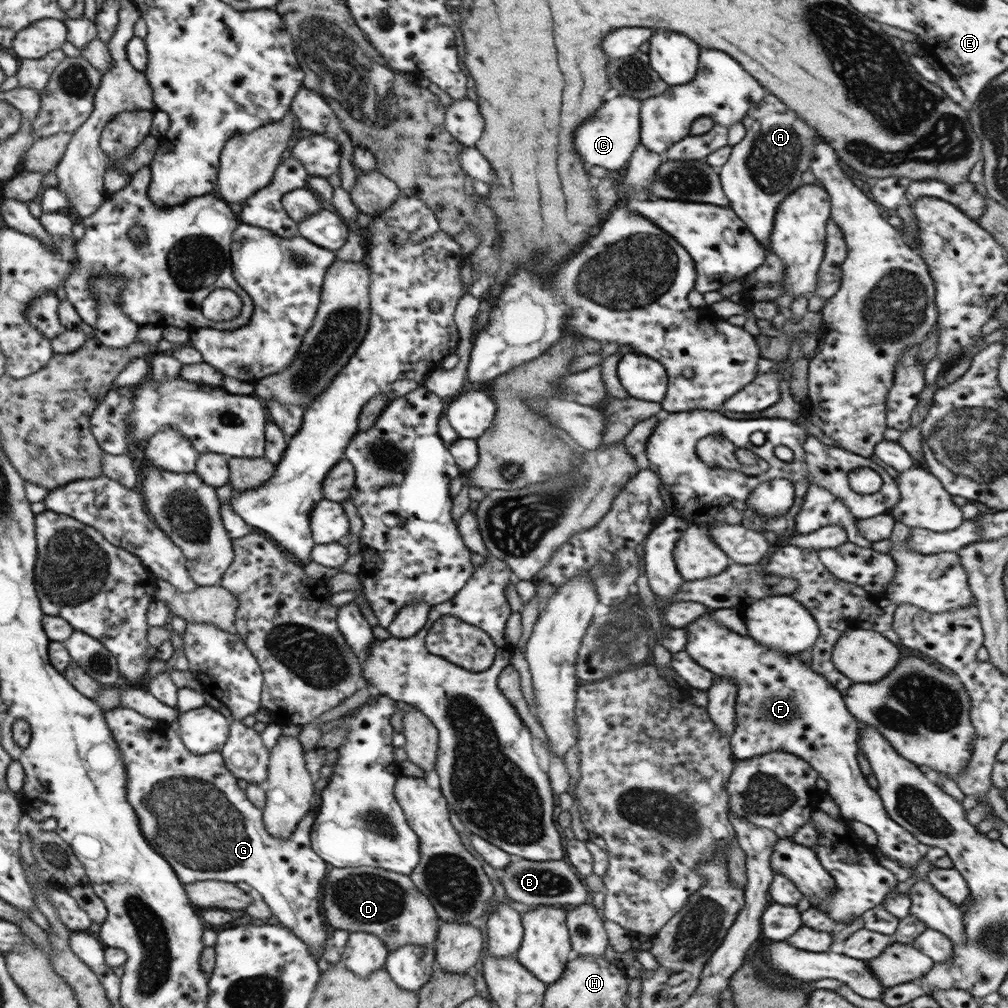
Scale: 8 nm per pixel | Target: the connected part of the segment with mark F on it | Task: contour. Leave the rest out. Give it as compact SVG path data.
M707 609L698 620L686 626L685 651L706 670L718 676L731 678L737 686L735 702L735 731L731 734L731 749L735 759L746 760L762 756L769 752L782 751L793 754L805 760L819 777L828 782L827 793L835 800L840 809L841 816L848 820L858 820L874 829L878 835L878 848L890 858L900 862L900 866L910 868L911 876L915 875L916 866L922 857L928 853L928 846L918 842L900 823L894 822L886 812L881 796L876 789L868 785L856 755L858 754L858 735L860 722L846 708L843 694L828 682L824 675L818 674L810 663L804 663L798 656L781 653L776 649L758 644L749 636L741 636L729 628L716 622L709 614L712 609Z

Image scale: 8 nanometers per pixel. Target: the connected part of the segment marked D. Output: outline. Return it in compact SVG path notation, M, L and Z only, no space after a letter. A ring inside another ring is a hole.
M368 866L352 868L330 867L323 882L322 891L322 916L324 916L326 923L332 929L345 930L349 933L367 932L375 934L390 951L399 949L400 946L407 944L432 946L435 942L441 920L434 911L430 900L418 890L418 887L414 886L410 876Z

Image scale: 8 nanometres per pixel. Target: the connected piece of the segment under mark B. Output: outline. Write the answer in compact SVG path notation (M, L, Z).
M512 856L512 864L504 870L497 871L497 876L508 894L508 898L528 906L550 905L569 908L587 904L592 898L592 894L586 888L582 878L564 859L534 862Z

